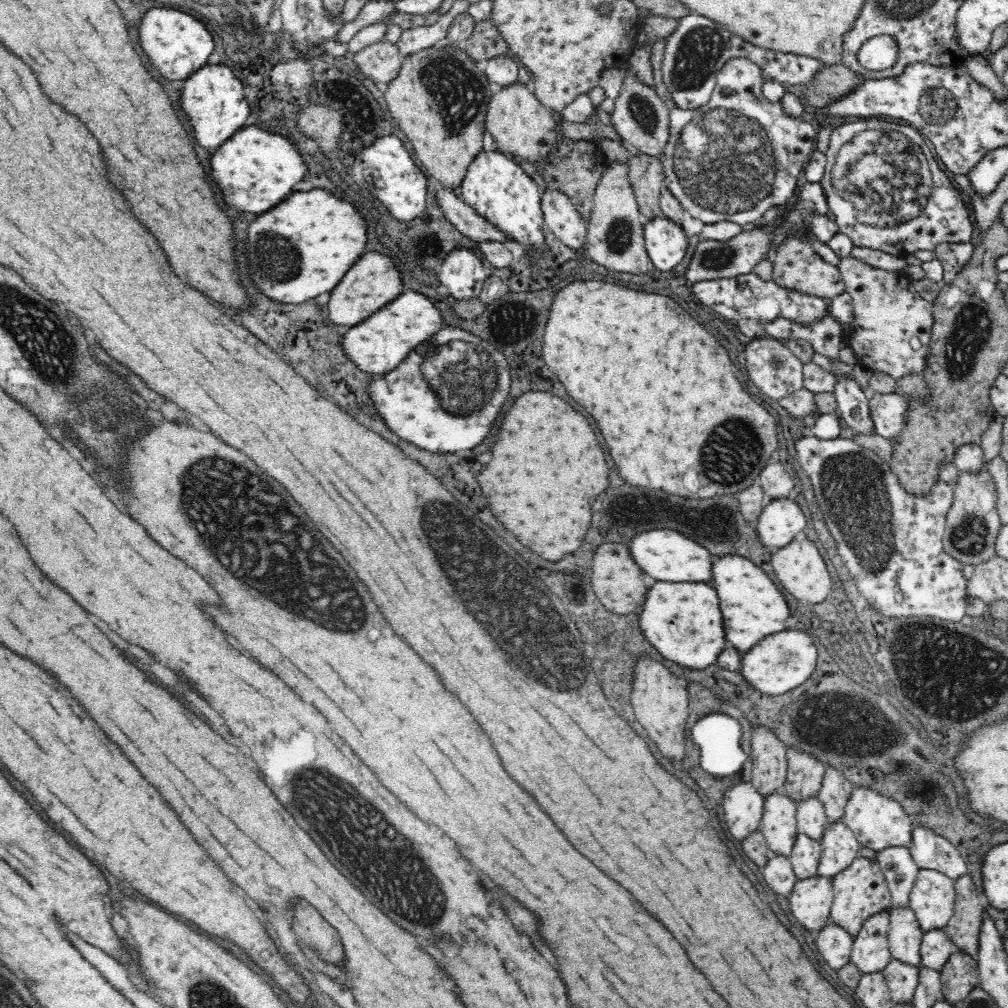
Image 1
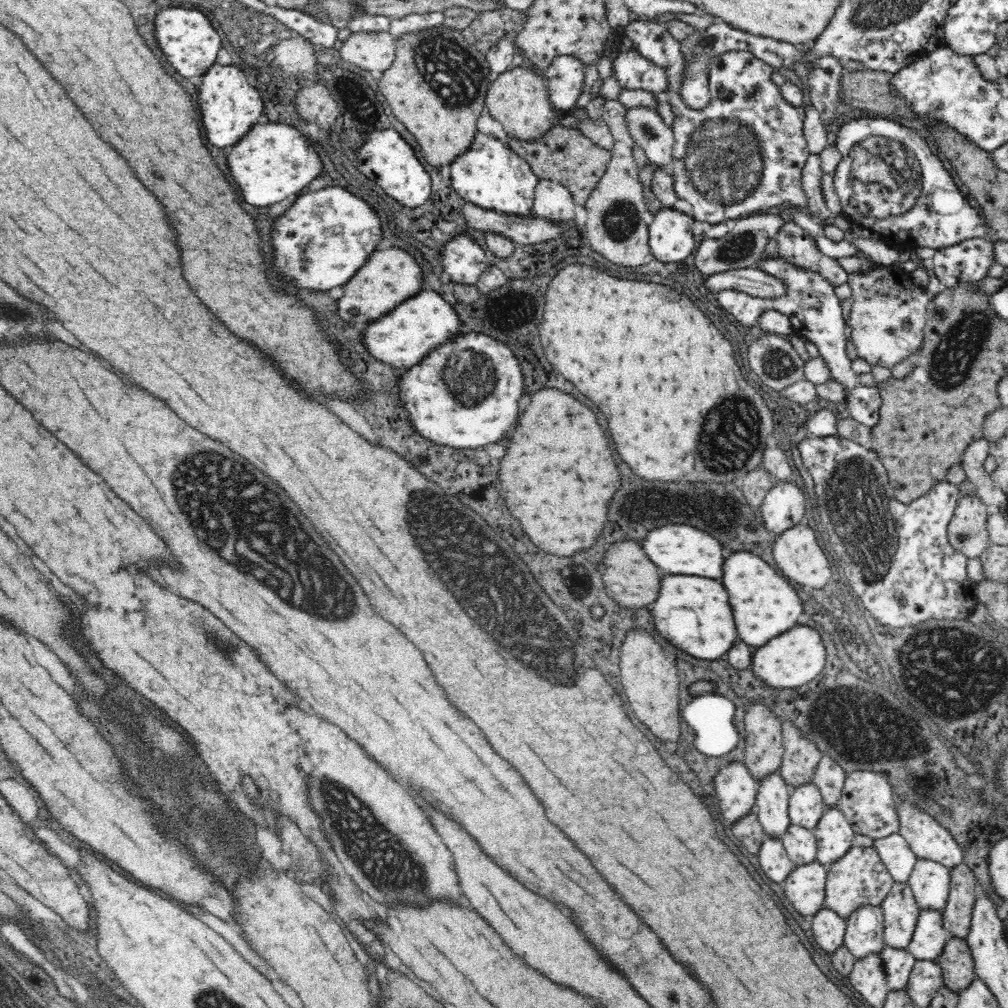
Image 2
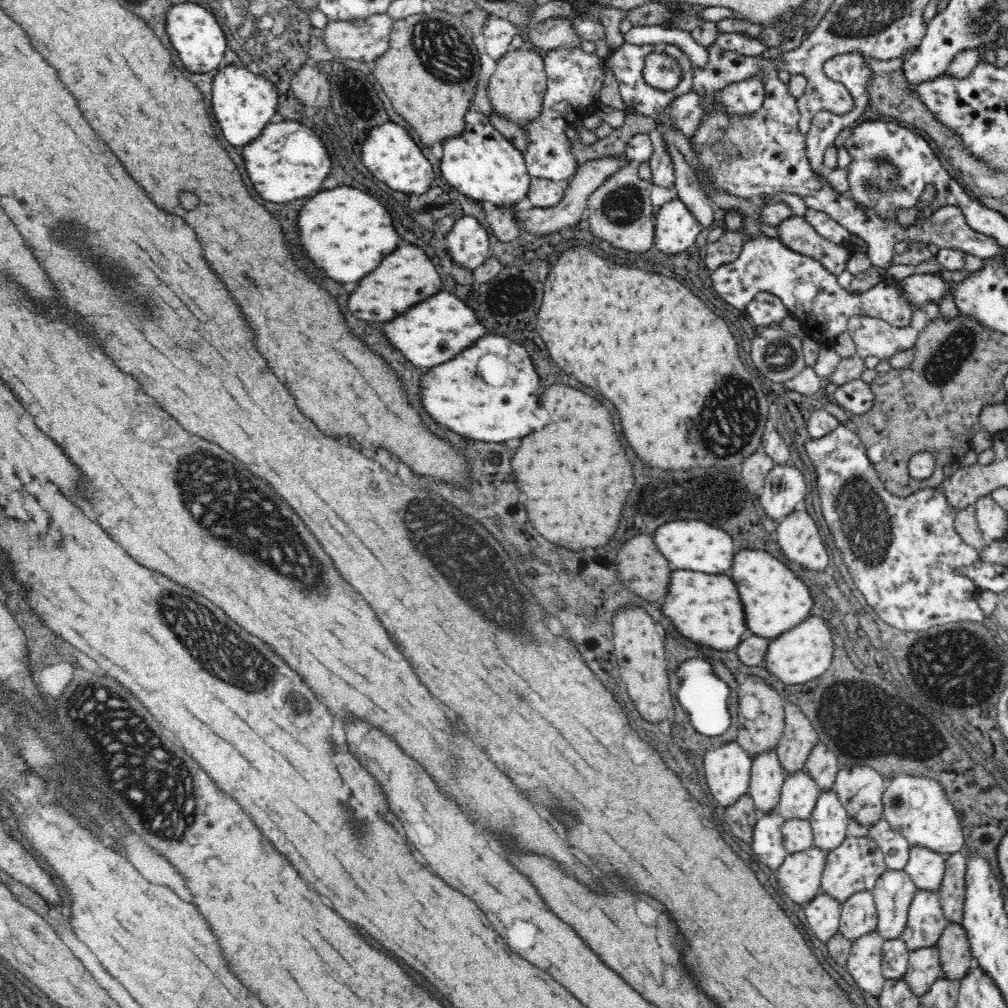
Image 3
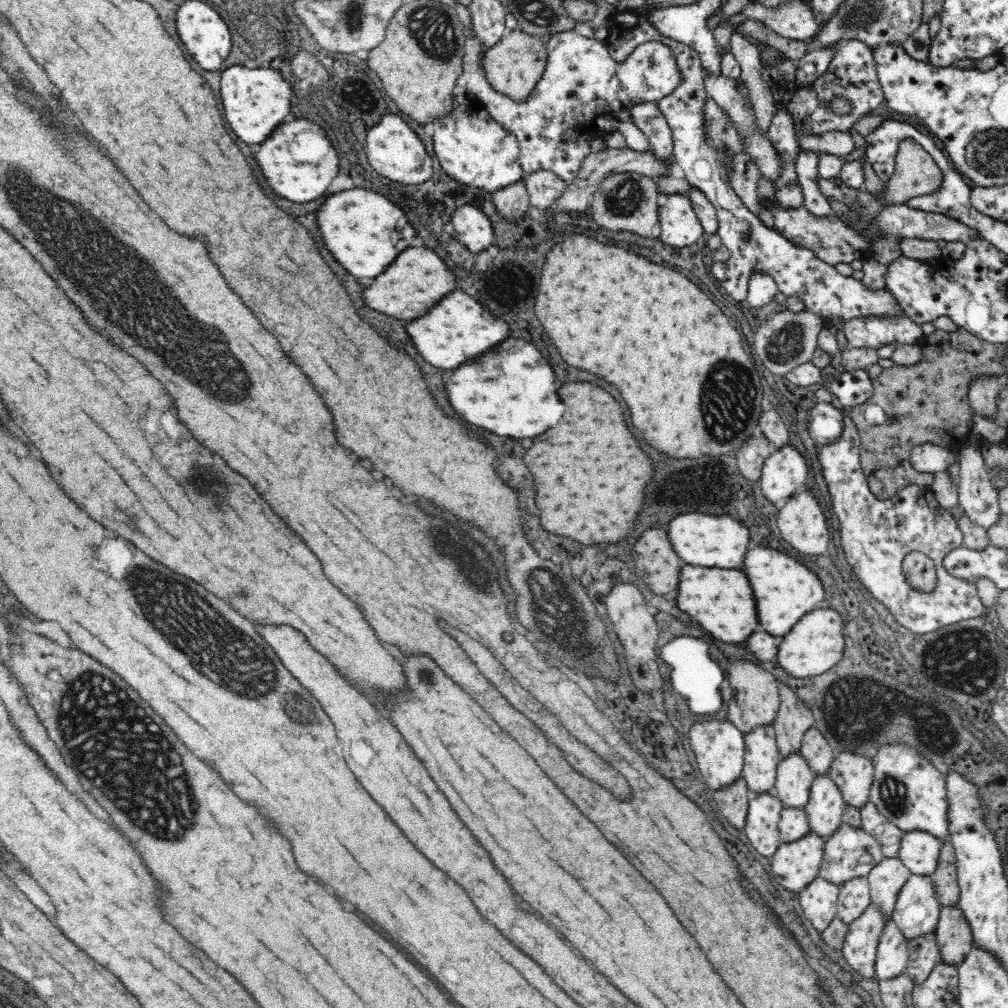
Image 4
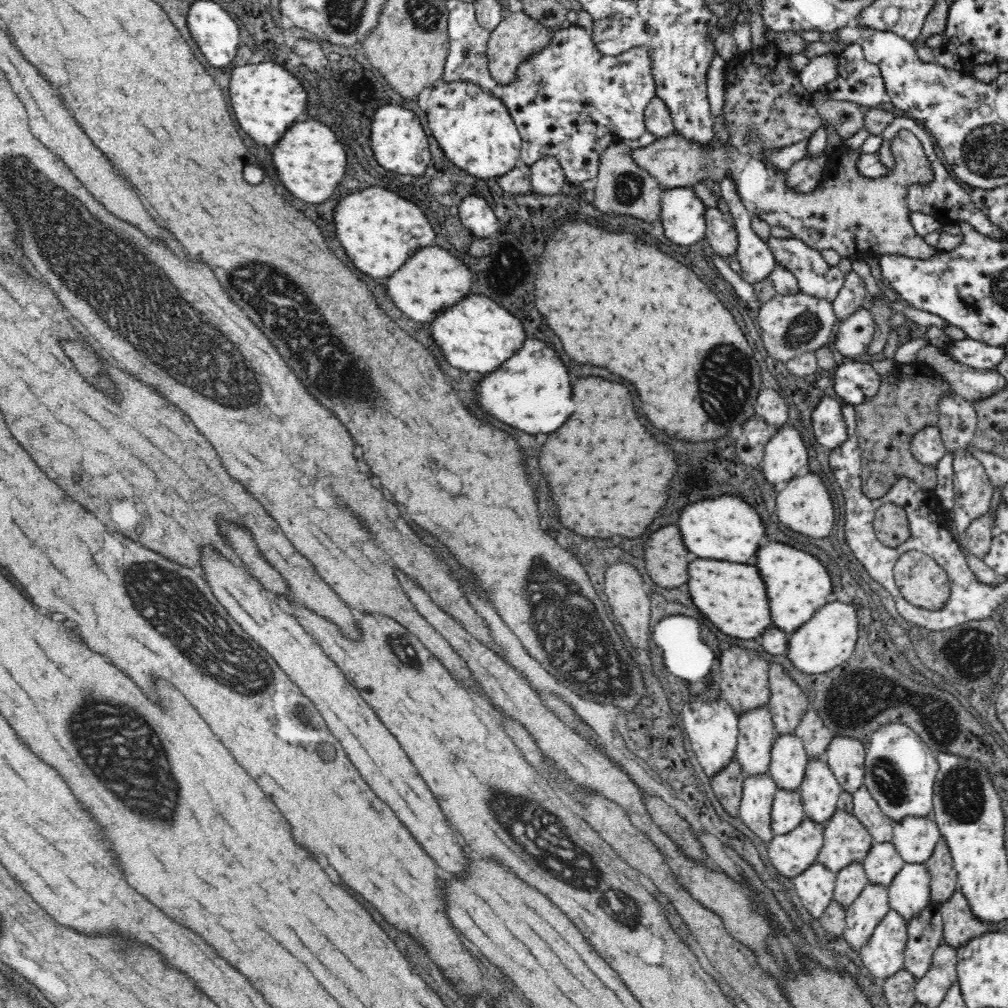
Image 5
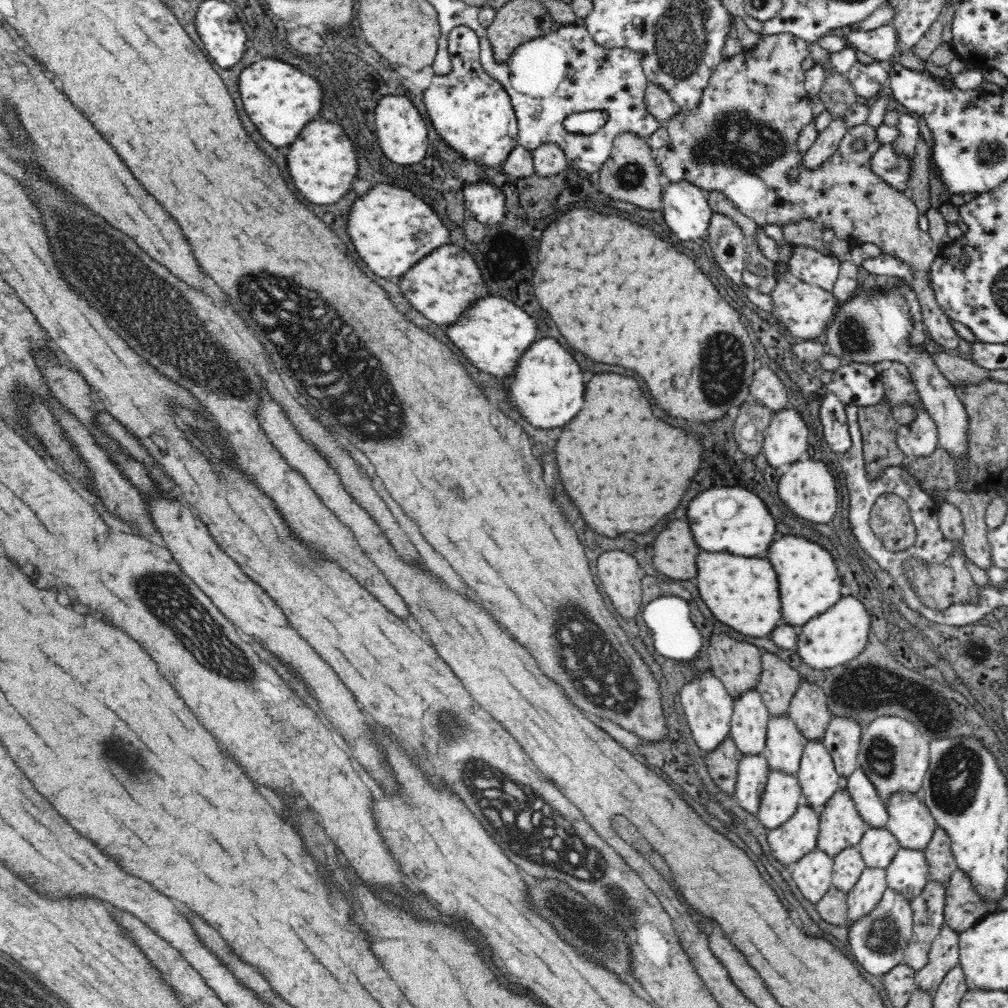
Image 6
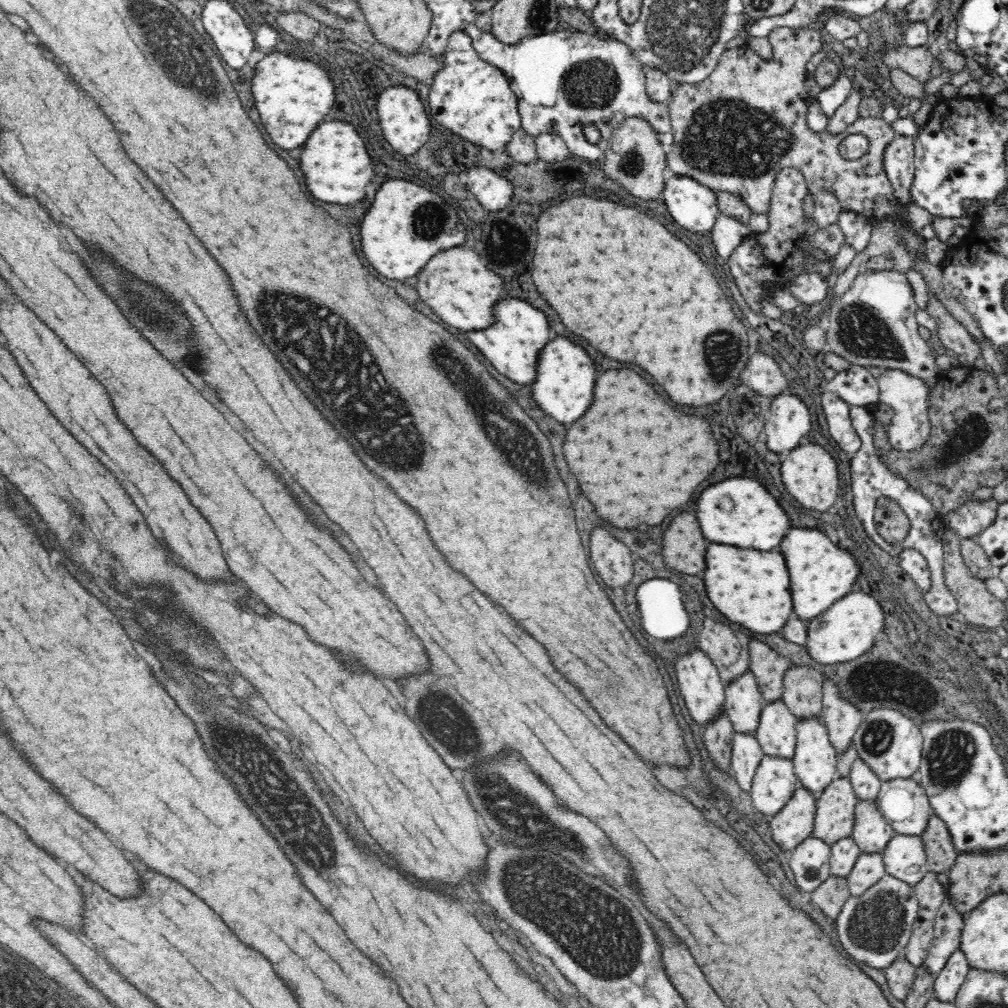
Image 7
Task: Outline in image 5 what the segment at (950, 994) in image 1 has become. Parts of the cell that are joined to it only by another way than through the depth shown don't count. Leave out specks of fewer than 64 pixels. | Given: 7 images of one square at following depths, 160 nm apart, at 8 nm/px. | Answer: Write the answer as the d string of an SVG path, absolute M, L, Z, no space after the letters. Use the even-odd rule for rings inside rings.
M957 890L946 902L941 903L940 915L944 923L943 943L956 950L974 937L1004 930L1004 926L984 925L984 922L976 919L960 890Z

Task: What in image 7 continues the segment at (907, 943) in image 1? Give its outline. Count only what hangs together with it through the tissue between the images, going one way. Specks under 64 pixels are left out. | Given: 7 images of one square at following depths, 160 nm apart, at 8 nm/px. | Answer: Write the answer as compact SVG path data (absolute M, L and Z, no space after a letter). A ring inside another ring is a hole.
M858 801L855 808L855 825L852 831L854 842L864 854L886 852L886 845L895 835L874 801Z

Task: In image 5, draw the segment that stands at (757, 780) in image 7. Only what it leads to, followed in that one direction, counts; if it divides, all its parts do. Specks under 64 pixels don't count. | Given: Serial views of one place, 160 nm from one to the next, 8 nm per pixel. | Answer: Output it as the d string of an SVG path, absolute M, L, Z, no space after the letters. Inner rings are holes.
M778 789L774 795L771 827L774 835L786 835L806 820L801 793Z

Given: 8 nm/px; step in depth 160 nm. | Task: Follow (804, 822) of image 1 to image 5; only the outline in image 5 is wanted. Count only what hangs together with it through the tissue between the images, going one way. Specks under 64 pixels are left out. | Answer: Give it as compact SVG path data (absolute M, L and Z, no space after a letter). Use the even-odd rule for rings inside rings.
M798 735L776 736L768 774L774 779L778 789L798 791L809 760Z

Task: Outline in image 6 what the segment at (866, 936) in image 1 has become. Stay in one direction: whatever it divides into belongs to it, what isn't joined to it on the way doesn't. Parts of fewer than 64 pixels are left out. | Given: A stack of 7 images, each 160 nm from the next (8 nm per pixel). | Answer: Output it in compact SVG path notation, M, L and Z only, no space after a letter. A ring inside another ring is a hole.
M859 847L842 850L842 853L836 855L833 862L832 886L844 893L850 892L866 868Z

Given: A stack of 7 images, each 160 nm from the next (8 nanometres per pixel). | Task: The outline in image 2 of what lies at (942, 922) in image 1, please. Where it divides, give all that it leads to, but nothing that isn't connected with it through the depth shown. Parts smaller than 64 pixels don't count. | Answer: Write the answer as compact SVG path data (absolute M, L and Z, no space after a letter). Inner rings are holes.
M917 860L912 869L909 886L920 911L940 911L948 902L950 869L938 862Z

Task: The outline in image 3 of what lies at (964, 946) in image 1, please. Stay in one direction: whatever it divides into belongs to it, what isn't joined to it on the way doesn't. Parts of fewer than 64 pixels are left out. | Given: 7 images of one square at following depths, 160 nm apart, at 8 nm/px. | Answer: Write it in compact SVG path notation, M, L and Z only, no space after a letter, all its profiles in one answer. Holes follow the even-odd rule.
M960 853L946 858L944 878L938 893L945 919L952 924L963 925L967 864Z

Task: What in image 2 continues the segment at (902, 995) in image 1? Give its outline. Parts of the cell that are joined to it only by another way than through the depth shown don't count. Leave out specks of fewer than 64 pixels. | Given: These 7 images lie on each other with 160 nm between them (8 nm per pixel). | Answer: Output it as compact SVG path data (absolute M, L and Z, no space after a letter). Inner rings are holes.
M884 947L881 959L884 963L889 991L907 990L909 976L916 962L913 954L910 954L907 949Z

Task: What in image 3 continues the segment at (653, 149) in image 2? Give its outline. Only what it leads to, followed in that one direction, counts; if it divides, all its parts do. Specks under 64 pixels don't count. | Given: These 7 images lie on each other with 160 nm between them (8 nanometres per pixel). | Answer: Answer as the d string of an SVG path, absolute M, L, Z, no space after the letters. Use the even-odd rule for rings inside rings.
M666 143L666 151L672 157L678 199L699 220L704 230L709 229L718 222L719 212L708 195L700 189L697 174L684 159L684 155L672 143Z

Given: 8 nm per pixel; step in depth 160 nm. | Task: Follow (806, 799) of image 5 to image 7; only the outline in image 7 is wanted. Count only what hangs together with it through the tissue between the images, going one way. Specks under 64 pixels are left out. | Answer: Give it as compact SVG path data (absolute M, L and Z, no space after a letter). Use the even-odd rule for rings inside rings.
M820 718L798 720L796 732L797 743L794 756L791 758L795 775L798 777L800 786L820 796L836 778L836 749L828 740L828 731Z

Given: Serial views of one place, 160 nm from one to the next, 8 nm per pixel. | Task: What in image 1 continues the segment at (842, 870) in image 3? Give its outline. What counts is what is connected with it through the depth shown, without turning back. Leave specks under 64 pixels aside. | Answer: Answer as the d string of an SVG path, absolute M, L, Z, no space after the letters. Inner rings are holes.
M858 856L852 866L839 872L836 878L831 880L834 898L830 911L830 922L832 925L842 927L850 936L856 938L862 925L868 922L874 914L889 909L891 904L890 891L882 869L876 860L868 860Z

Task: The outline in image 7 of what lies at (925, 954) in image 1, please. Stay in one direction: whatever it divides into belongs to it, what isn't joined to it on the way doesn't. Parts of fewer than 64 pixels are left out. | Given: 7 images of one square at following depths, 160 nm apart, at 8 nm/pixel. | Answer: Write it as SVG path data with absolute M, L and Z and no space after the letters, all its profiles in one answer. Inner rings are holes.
M895 833L886 849L883 854L885 874L912 886L924 879L924 874L908 874L921 866L927 866L927 856L921 837Z

